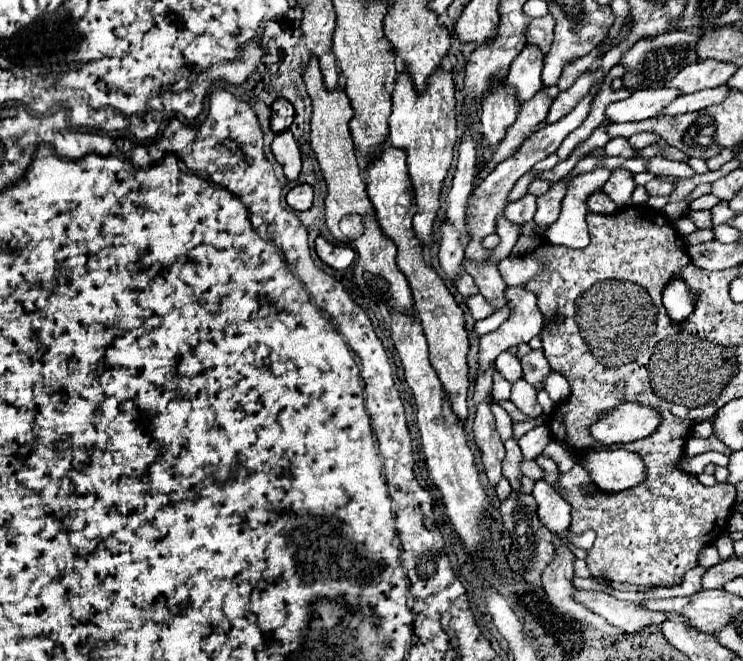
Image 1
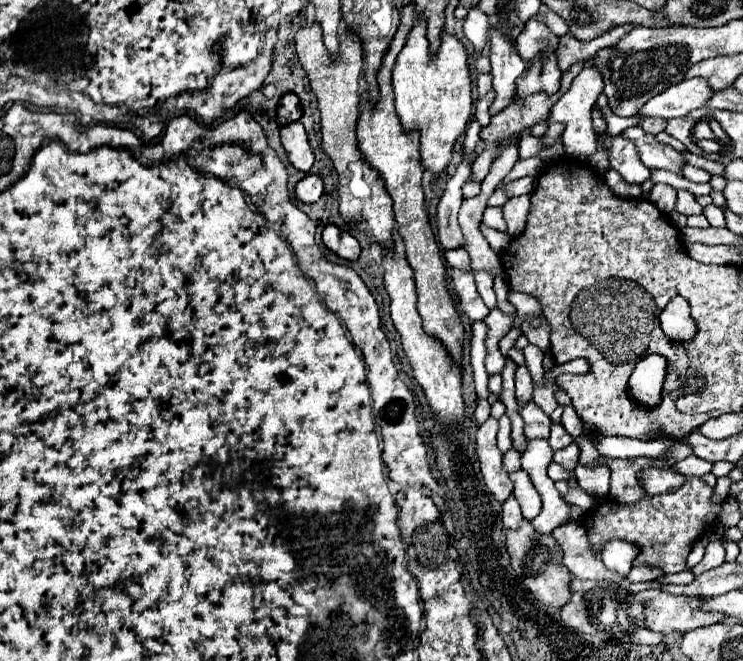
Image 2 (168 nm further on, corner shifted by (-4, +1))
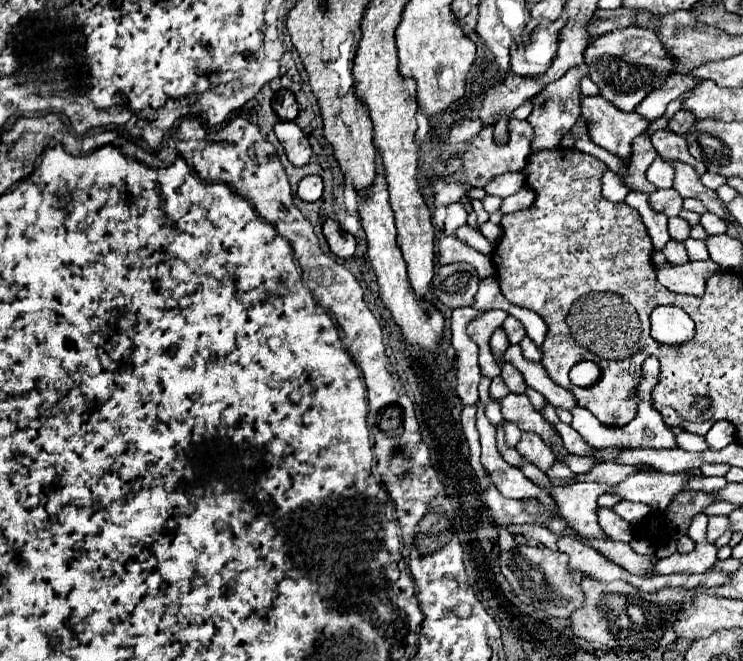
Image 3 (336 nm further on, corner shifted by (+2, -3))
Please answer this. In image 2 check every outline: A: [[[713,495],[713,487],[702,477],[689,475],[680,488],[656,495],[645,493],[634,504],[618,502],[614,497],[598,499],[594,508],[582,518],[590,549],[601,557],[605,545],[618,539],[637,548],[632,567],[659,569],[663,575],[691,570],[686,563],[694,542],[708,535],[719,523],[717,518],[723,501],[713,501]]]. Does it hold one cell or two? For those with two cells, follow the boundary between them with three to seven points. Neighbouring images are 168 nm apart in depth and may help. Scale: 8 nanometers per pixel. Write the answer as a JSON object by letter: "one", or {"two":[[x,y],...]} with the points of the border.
{"A":"one"}

